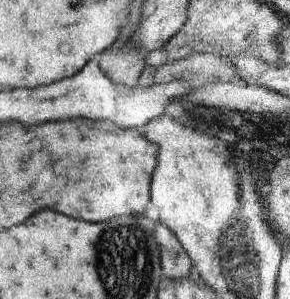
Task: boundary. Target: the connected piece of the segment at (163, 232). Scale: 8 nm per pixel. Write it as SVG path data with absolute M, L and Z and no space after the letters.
M156 218L154 234L159 237L159 243L163 243L162 266L163 275L171 280L181 279L190 274L193 265L186 249L180 243L178 236L167 225L163 225Z

